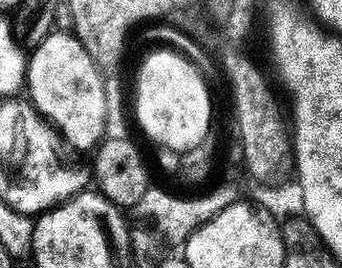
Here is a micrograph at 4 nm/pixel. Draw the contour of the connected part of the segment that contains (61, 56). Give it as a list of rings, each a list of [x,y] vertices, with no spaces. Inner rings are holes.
[[[53,31],[31,50],[26,82],[27,100],[60,134],[69,150],[95,150],[106,136],[108,89],[100,73],[103,73],[101,66],[71,32]]]

